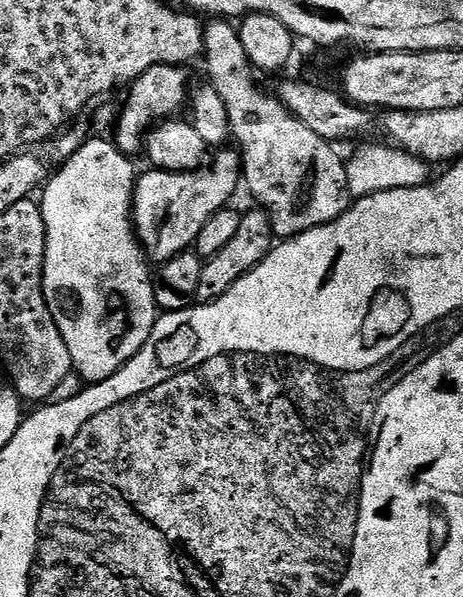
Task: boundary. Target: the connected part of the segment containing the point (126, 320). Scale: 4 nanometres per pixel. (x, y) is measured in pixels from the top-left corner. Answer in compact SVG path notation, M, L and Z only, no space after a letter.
M98 138L87 139L68 159L65 159L62 168L51 175L50 181L46 183L40 194L41 215L44 216L46 244L45 244L45 266L44 276L42 277L42 287L45 290L45 302L48 304L49 311L52 312L60 334L64 336L68 345L69 355L72 356L75 373L81 375L83 381L88 384L103 382L108 376L114 375L123 364L134 358L140 348L147 343L148 336L154 331L154 326L158 319L158 309L155 304L154 285L152 268L149 259L146 257L145 250L142 249L141 242L138 241L137 231L133 223L133 202L134 190L137 186L138 172L135 172L131 162L131 157L122 152L121 149L109 139Z

